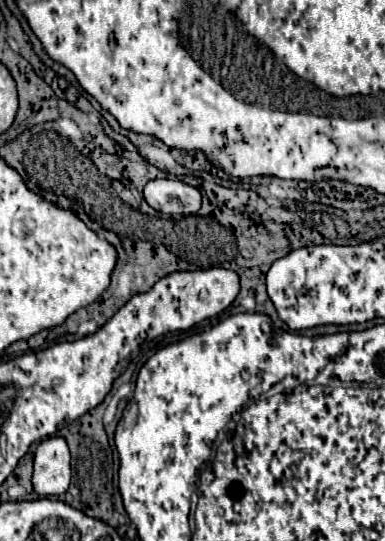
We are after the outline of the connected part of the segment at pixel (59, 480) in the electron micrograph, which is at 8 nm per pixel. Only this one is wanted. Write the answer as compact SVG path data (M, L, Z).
M51 437L37 445L33 489L37 495L61 495L71 479L69 451L63 439Z

